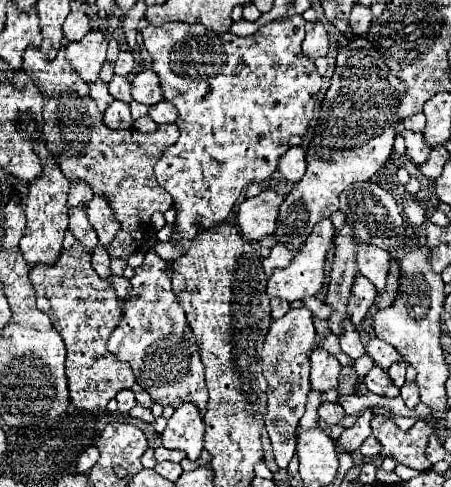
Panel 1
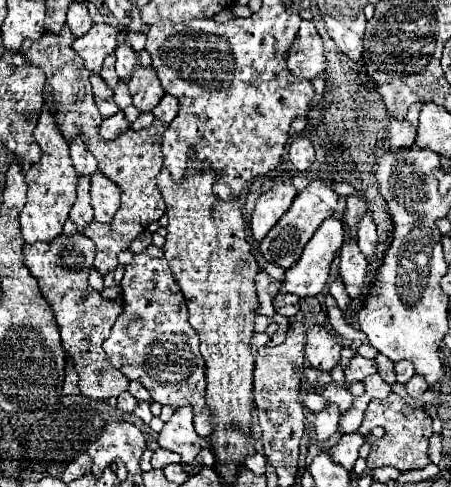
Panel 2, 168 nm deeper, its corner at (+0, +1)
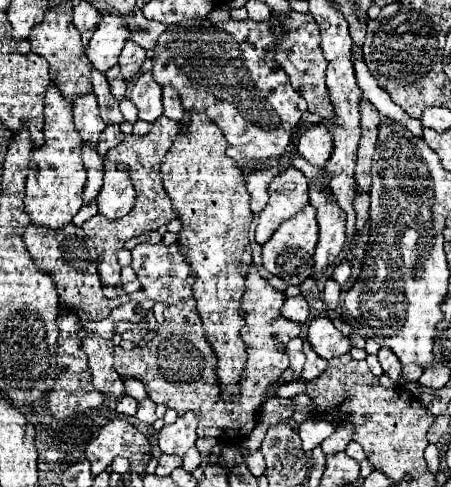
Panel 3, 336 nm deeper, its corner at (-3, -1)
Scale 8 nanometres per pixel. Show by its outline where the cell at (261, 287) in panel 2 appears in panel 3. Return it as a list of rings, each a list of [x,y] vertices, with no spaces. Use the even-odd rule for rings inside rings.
[[[141,243],[133,249],[133,265],[131,267],[137,273],[137,279],[139,279],[143,291],[149,293],[149,297],[155,299],[155,301],[167,301],[169,307],[165,311],[167,317],[159,325],[159,331],[155,333],[153,341],[149,341],[141,347],[135,345],[133,349],[115,347],[115,353],[113,353],[115,371],[121,377],[135,377],[135,379],[143,381],[151,401],[163,403],[169,409],[175,409],[179,415],[183,415],[187,411],[193,411],[199,417],[199,437],[215,437],[215,439],[223,437],[223,441],[227,437],[233,437],[233,443],[245,439],[253,431],[253,427],[257,425],[255,419],[259,419],[261,405],[265,401],[265,395],[269,393],[269,387],[275,385],[279,381],[281,373],[289,367],[289,357],[285,353],[285,343],[299,337],[299,333],[301,333],[301,327],[297,323],[291,323],[291,321],[281,317],[281,305],[285,301],[285,295],[275,291],[269,285],[269,281],[259,275],[255,265],[249,267],[245,282],[246,290],[239,311],[241,317],[245,320],[245,325],[241,329],[241,337],[243,337],[243,343],[247,347],[247,365],[245,365],[243,375],[239,379],[239,397],[235,401],[223,401],[221,399],[221,389],[219,389],[219,379],[217,379],[217,373],[215,373],[217,357],[215,357],[215,351],[211,349],[211,345],[205,337],[205,331],[201,329],[201,319],[199,319],[197,305],[195,305],[195,299],[193,299],[193,291],[191,291],[191,287],[195,283],[195,273],[189,267],[189,263],[187,263],[185,255],[181,253],[179,245]]]

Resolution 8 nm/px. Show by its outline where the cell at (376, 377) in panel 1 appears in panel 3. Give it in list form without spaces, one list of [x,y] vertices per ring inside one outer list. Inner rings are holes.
[[[381,347],[379,353],[377,353],[377,357],[379,357],[379,363],[381,363],[385,375],[389,375],[393,381],[397,381],[399,375],[401,375],[401,367],[403,367],[403,365],[401,365],[399,359],[395,357],[395,353],[391,353],[389,347]]]

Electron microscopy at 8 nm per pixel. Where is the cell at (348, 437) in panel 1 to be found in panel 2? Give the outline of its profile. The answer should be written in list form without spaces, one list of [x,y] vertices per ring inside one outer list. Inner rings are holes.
[[[348,433],[348,435],[342,435],[340,441],[330,447],[330,455],[332,459],[342,465],[344,469],[352,471],[354,469],[354,463],[358,459],[358,449],[364,445],[364,435],[362,433]]]

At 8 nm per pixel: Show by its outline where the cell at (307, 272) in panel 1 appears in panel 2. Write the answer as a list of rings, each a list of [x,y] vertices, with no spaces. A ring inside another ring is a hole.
[[[330,217],[326,219],[318,231],[314,233],[314,237],[306,243],[300,259],[290,267],[286,269],[284,273],[284,279],[282,279],[282,287],[280,287],[280,293],[294,293],[298,297],[314,297],[318,293],[322,293],[322,289],[326,287],[326,281],[328,281],[328,273],[330,273],[330,263],[336,255],[336,251],[342,247],[344,243],[344,227],[340,225],[342,221]]]

